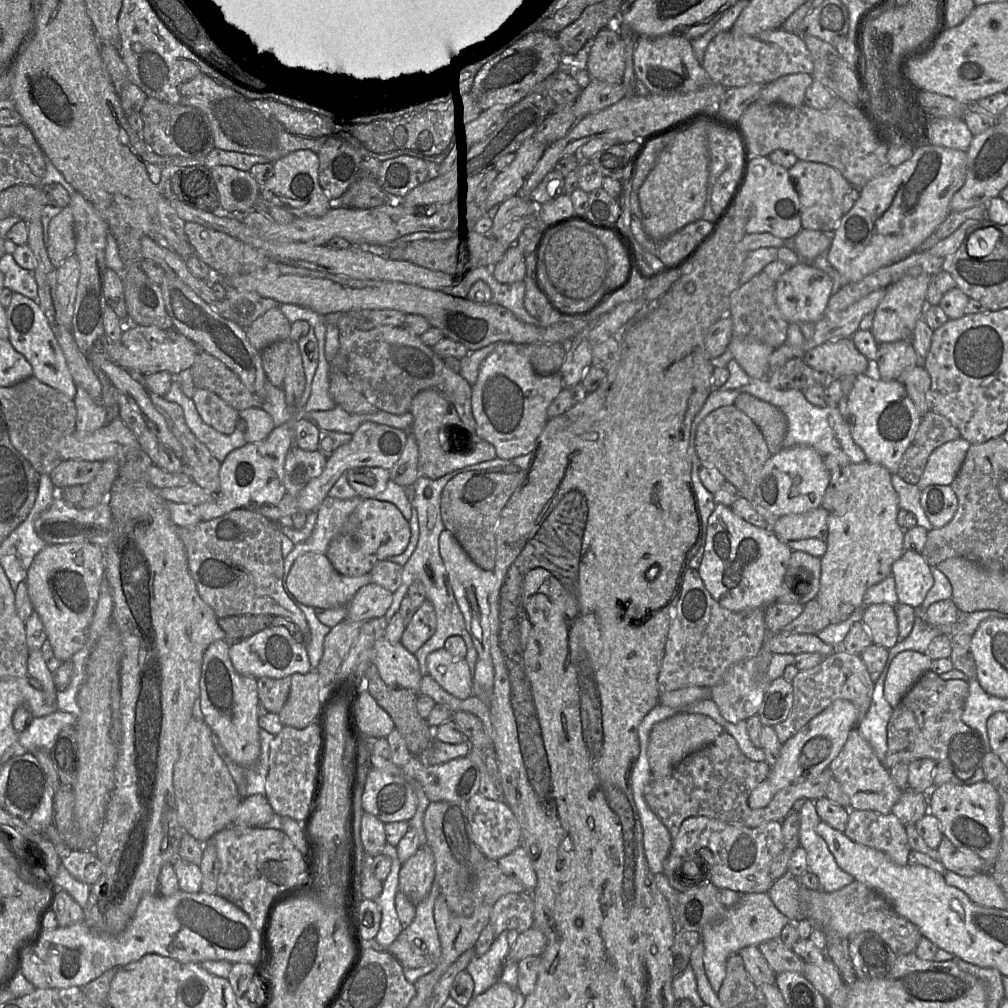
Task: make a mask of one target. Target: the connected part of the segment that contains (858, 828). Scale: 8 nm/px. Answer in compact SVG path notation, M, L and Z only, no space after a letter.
M851 809L845 835L852 841L879 850L885 853L895 864L904 866L908 864L910 846L906 836L905 826L891 812L882 814L871 810Z

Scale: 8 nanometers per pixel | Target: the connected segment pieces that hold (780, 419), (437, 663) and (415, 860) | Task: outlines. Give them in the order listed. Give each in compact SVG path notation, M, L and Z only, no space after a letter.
M747 393L740 394L733 406L758 427L772 455L784 448L783 440L787 433L788 421L778 407Z
M444 647L426 658L428 674L448 693L459 699L474 694L474 678L467 660L454 657Z
M422 845L405 863L401 863L399 891L414 904L430 892L435 877L435 858L428 845Z

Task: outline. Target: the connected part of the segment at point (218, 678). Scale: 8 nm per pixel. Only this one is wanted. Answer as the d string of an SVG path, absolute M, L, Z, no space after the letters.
M225 640L211 643L204 652L200 678L199 704L204 721L219 738L227 755L236 764L248 768L260 756L258 724L258 688L256 678L239 674L229 656L230 644Z

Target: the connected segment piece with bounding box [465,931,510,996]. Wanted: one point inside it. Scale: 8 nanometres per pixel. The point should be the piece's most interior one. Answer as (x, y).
(485, 970)

